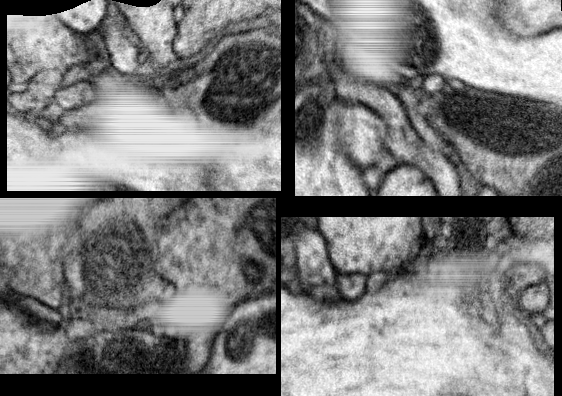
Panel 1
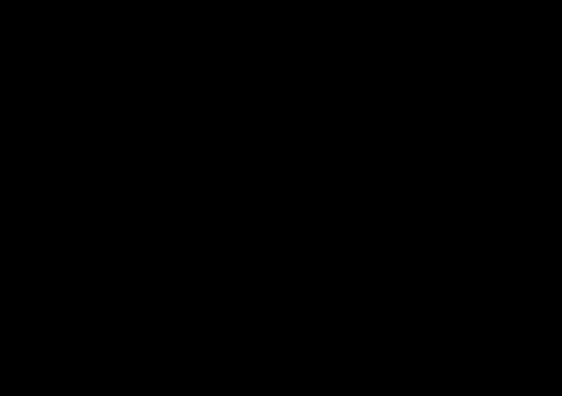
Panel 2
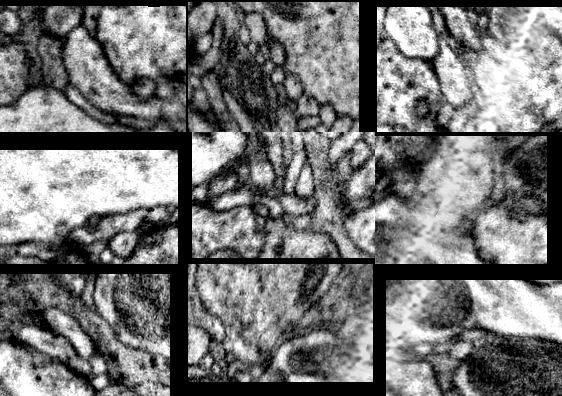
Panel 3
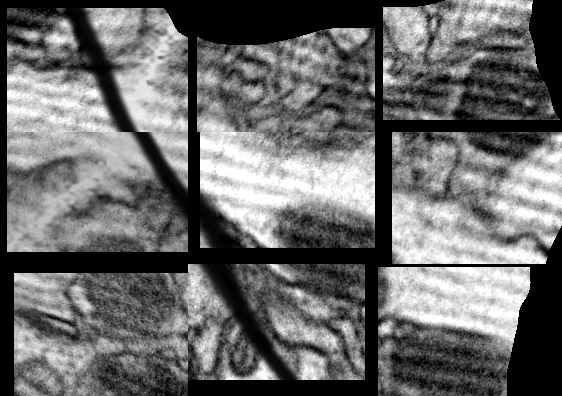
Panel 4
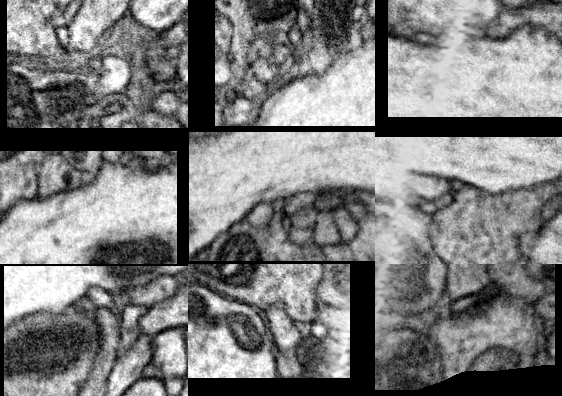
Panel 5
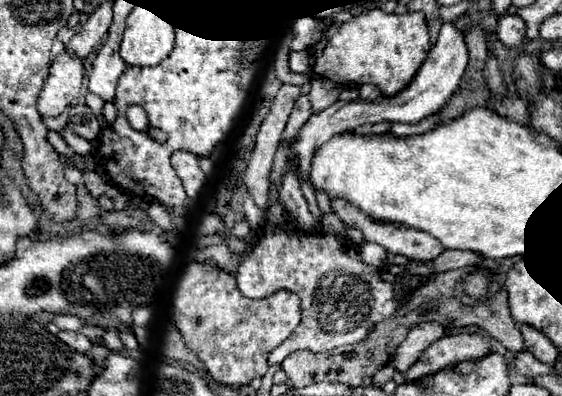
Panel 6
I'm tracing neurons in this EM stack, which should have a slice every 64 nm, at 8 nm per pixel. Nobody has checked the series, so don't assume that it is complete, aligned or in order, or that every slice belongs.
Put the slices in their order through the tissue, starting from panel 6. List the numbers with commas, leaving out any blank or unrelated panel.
6, 3, 1, 4, 5

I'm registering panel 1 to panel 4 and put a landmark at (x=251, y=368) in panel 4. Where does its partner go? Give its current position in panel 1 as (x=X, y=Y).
(x=249, y=354)

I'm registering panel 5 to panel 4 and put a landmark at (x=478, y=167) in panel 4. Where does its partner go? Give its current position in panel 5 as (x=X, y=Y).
(x=12, y=174)

